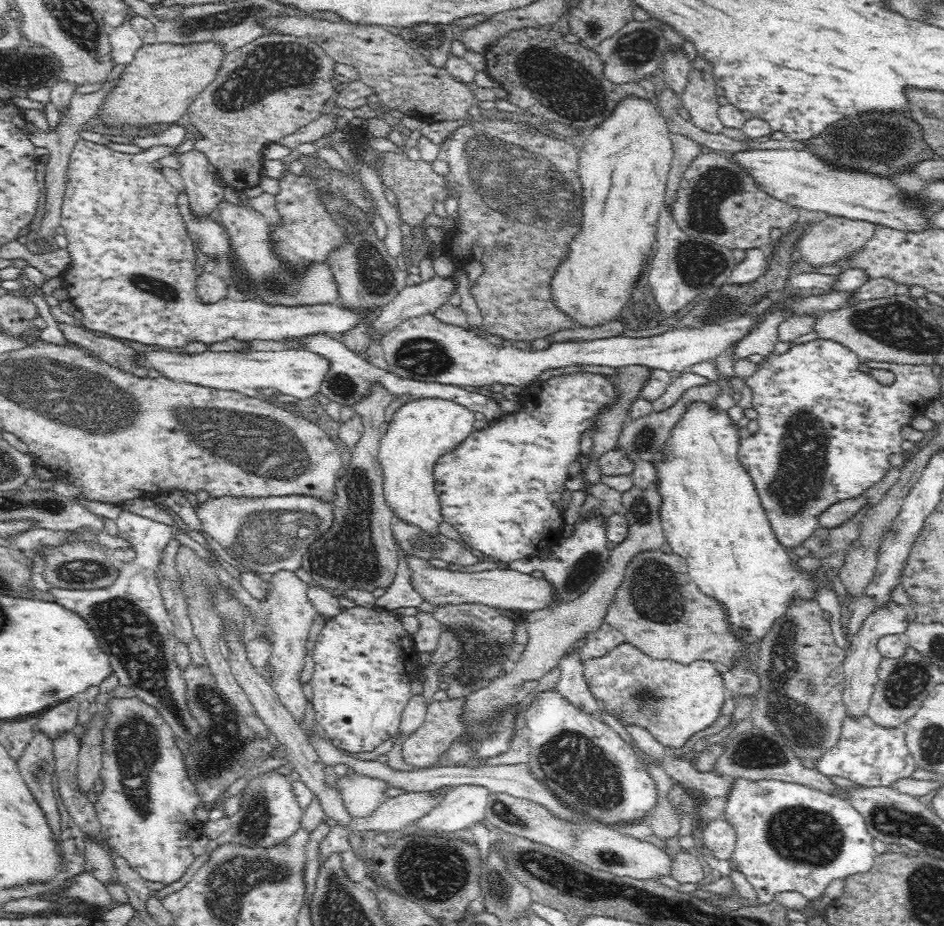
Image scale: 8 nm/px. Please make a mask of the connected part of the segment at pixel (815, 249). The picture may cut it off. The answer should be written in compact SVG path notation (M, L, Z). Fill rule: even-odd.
M827 213L826 218L811 224L812 226L805 227L804 234L800 234L795 250L801 252L802 260L813 266L837 264L836 260L840 260L842 256L860 248L864 244L864 240L868 240L872 236L875 226L875 223L867 220L834 216Z

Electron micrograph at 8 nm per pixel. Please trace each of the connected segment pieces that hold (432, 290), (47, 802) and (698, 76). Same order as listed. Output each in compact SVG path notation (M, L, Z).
M437 273L430 280L422 280L413 286L404 286L404 290L394 296L394 300L380 304L377 318L372 325L379 329L394 326L394 322L406 316L420 316L434 312L436 308L447 302L455 291L456 276L439 276Z
M42 730L32 732L30 742L26 744L20 758L16 760L16 768L24 782L30 786L30 792L34 798L40 802L42 810L46 814L47 821L55 833L55 838L59 833L59 814L54 806L53 788L50 788L50 772L54 772L54 759L52 759L52 745L48 736Z
M702 60L692 61L687 85L678 97L682 100L684 117L696 130L716 134L721 133L724 126L716 115L719 103L716 85L709 72L709 67Z

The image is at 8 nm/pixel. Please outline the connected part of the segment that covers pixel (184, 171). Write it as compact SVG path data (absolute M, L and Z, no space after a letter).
M190 151L180 155L181 192L186 195L186 209L194 218L206 217L220 202L224 188L214 183L214 167L204 155Z

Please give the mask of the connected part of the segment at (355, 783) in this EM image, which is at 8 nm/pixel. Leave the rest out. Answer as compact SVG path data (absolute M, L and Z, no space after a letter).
M349 774L339 780L338 797L349 815L364 816L382 798L382 790L385 786L388 785L380 780Z

